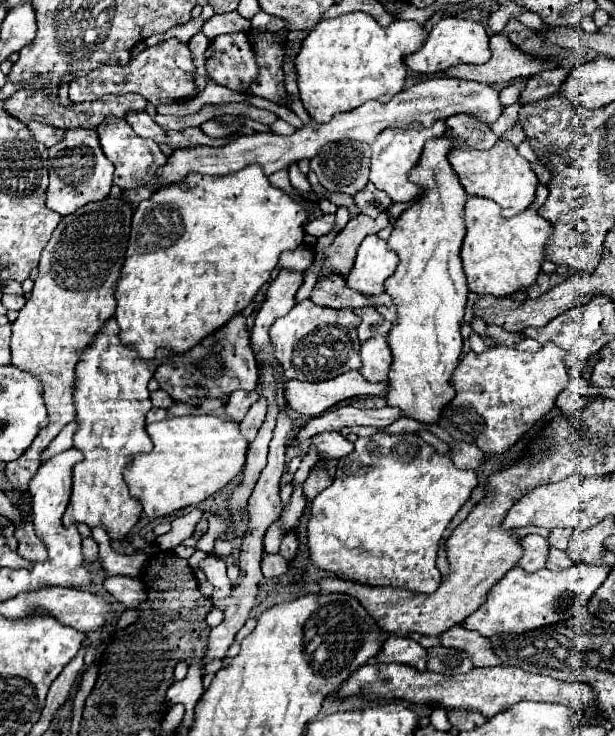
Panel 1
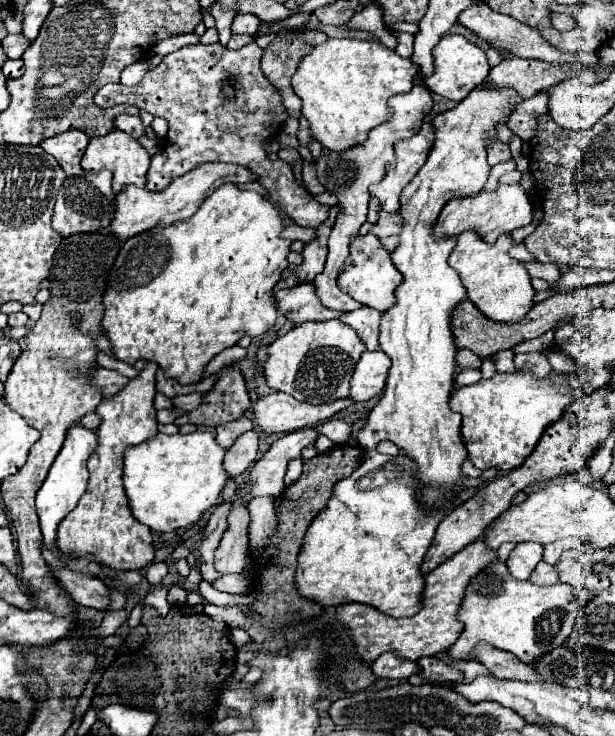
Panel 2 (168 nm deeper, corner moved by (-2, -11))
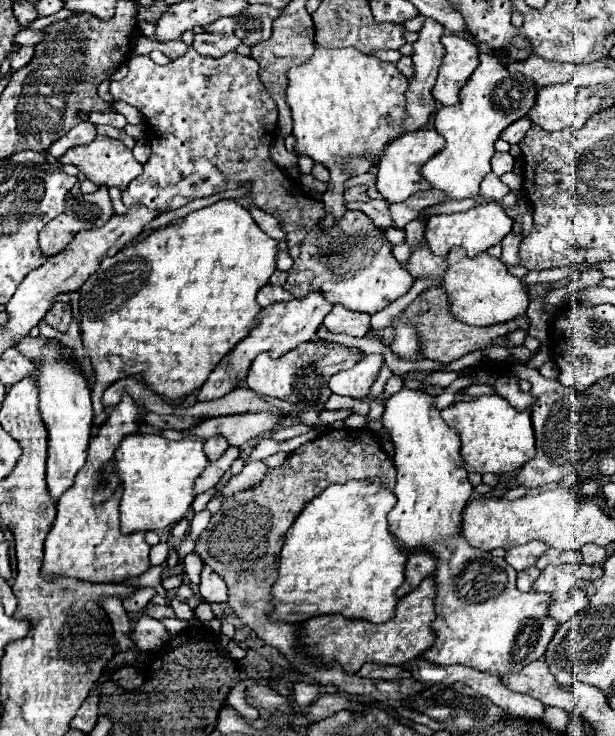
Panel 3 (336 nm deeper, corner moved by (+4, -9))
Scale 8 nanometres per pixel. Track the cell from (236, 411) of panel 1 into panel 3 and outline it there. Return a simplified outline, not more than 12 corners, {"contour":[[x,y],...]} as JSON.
{"contour":[[221,435],[203,443],[209,461],[217,461],[229,443]]}

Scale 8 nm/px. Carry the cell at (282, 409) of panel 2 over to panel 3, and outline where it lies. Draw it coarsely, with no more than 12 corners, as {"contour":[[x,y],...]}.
{"contour":[[243,413],[205,419],[189,433],[203,441],[223,435],[229,445],[271,431],[279,417]]}

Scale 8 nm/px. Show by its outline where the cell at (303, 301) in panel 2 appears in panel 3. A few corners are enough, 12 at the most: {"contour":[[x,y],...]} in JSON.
{"contour":[[265,285],[257,293],[261,307],[291,301],[293,295],[277,285]]}

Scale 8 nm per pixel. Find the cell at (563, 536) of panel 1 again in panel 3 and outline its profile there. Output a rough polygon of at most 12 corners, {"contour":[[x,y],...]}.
{"contour":[[549,549],[539,557],[537,567],[573,563],[567,551]]}

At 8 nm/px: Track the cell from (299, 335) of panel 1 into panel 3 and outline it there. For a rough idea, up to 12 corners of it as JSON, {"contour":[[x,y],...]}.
{"contour":[[301,343],[259,353],[247,387],[289,403],[323,405],[329,377],[357,353]]}

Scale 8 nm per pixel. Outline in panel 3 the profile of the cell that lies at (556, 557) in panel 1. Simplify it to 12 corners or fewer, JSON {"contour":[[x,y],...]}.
{"contour":[[527,567],[517,575],[517,587],[531,591],[539,569]]}

